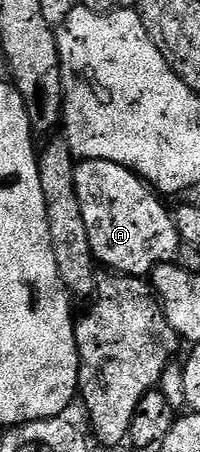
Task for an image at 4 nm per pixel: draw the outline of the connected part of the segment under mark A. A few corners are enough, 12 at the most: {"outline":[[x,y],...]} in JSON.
{"outline":[[130,167],[75,184],[96,264],[147,277],[178,256],[174,214]]}

